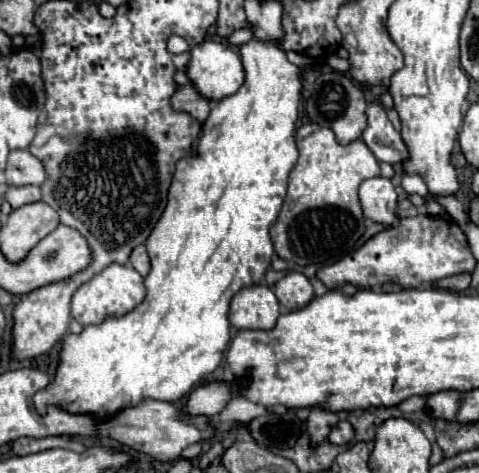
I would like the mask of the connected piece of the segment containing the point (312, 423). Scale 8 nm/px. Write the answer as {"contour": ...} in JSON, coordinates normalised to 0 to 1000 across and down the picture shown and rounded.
{"contour":[[[666,860],[649,865],[649,873],[641,882],[641,920],[645,920],[649,945],[666,945],[683,928],[687,911],[704,899],[704,890],[708,886],[699,873],[683,873]]]}

